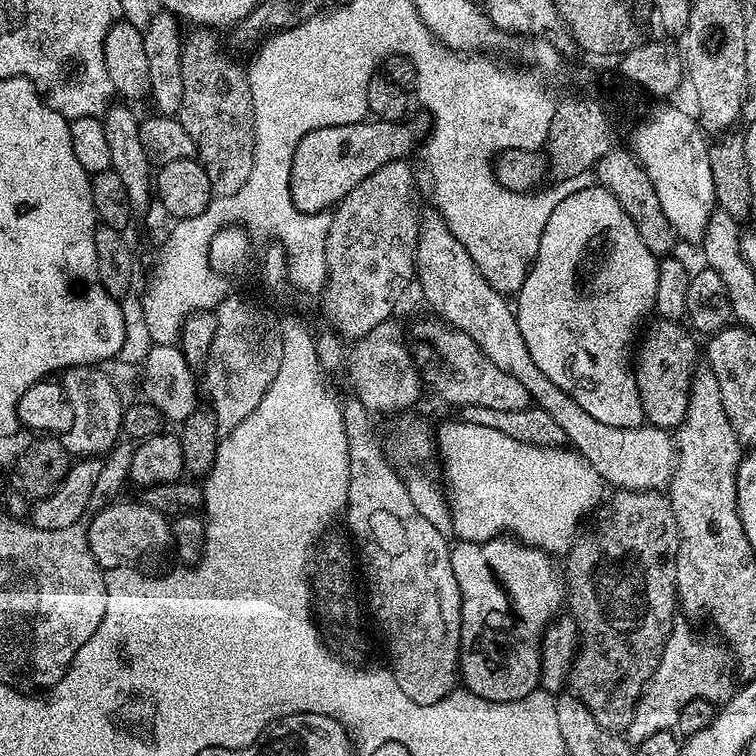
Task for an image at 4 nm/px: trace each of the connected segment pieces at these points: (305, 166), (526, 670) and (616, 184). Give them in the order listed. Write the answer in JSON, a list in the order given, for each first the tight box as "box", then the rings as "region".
[{"box":[291,120,416,213],"region":[[[363,120],[358,123],[348,123],[336,127],[320,127],[302,138],[296,147],[291,170],[291,197],[302,213],[318,213],[327,211],[344,200],[346,194],[355,186],[369,177],[374,170],[392,161],[404,160],[413,150],[416,136],[407,121]]]},{"box":[452,534,566,702],"region":[[[504,534],[482,542],[461,540],[452,548],[454,578],[458,578],[458,590],[460,591],[460,670],[458,676],[463,687],[473,692],[475,696],[481,696],[490,702],[514,702],[529,699],[535,693],[532,691],[540,688],[540,642],[544,629],[557,619],[558,613],[566,604],[566,584],[562,579],[561,569],[555,568],[552,563],[554,563],[553,557],[541,548],[531,548],[529,544],[522,544],[519,540],[509,538]]]},{"box":[594,150,678,258],"region":[[[613,150],[607,152],[595,166],[594,175],[597,176],[599,187],[610,190],[614,198],[630,214],[630,222],[634,222],[634,230],[638,230],[638,238],[642,238],[646,250],[650,250],[657,258],[663,258],[673,251],[678,244],[678,237],[672,231],[672,224],[662,214],[662,202],[658,202],[658,194],[654,190],[654,182],[646,174],[646,170],[640,165],[639,160],[632,155],[631,151]]]}]

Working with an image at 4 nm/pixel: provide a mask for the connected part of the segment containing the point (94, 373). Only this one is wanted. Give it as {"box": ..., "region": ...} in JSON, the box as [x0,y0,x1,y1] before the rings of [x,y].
{"box":[62,366,125,458],"region":[[[77,366],[63,373],[64,394],[73,408],[73,426],[62,436],[64,448],[72,458],[100,458],[112,451],[122,436],[125,405],[100,366]]]}

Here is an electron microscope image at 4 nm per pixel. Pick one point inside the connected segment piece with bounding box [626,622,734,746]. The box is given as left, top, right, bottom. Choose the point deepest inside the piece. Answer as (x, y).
(688, 669)

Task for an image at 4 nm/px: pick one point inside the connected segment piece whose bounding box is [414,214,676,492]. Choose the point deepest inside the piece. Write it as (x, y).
(641, 459)

